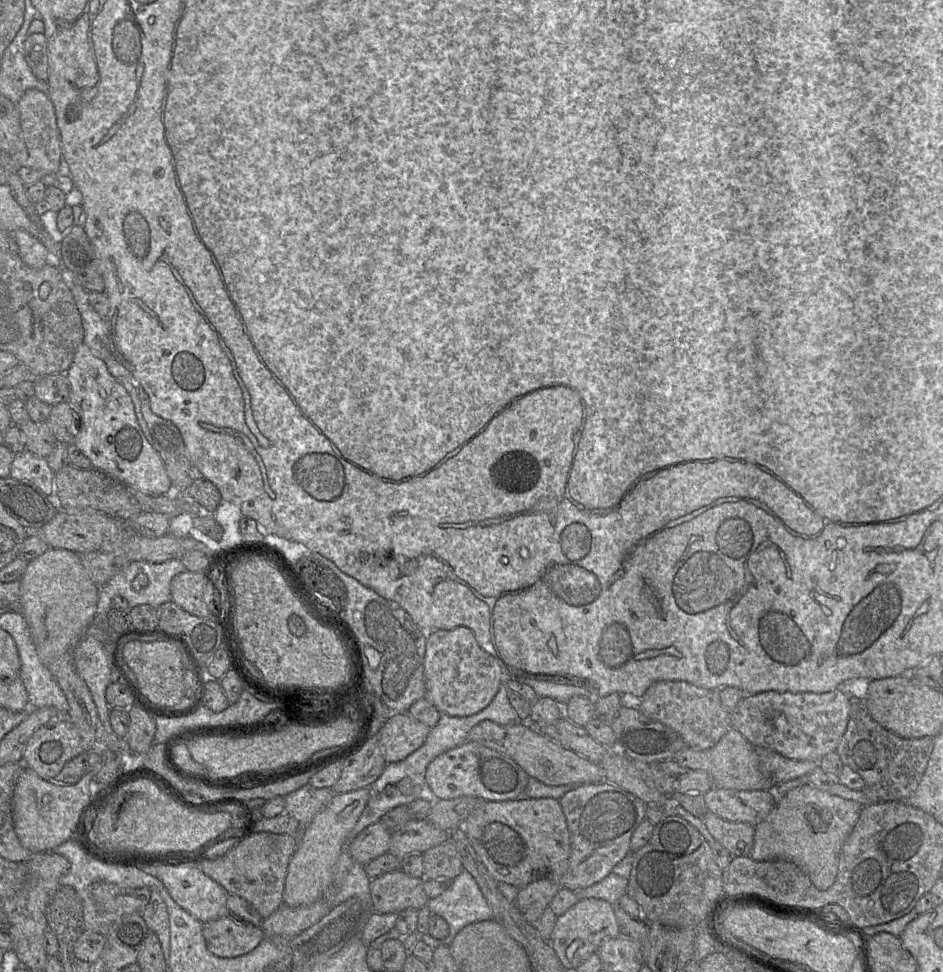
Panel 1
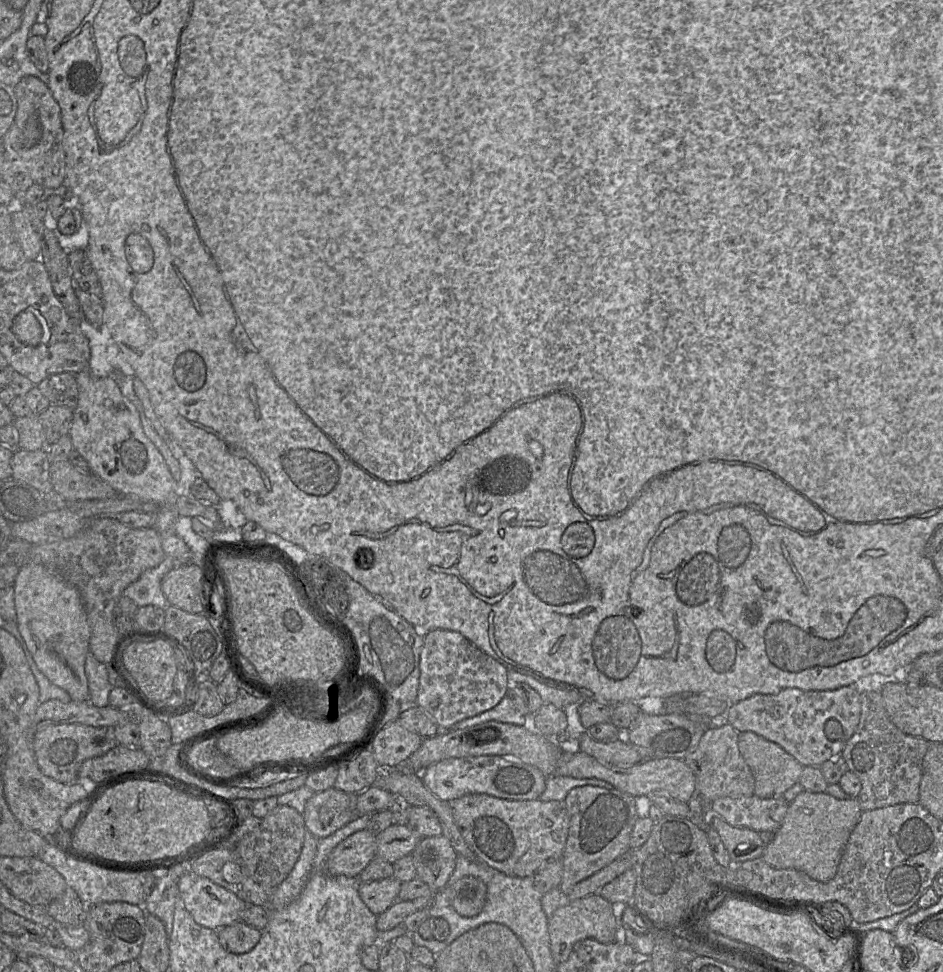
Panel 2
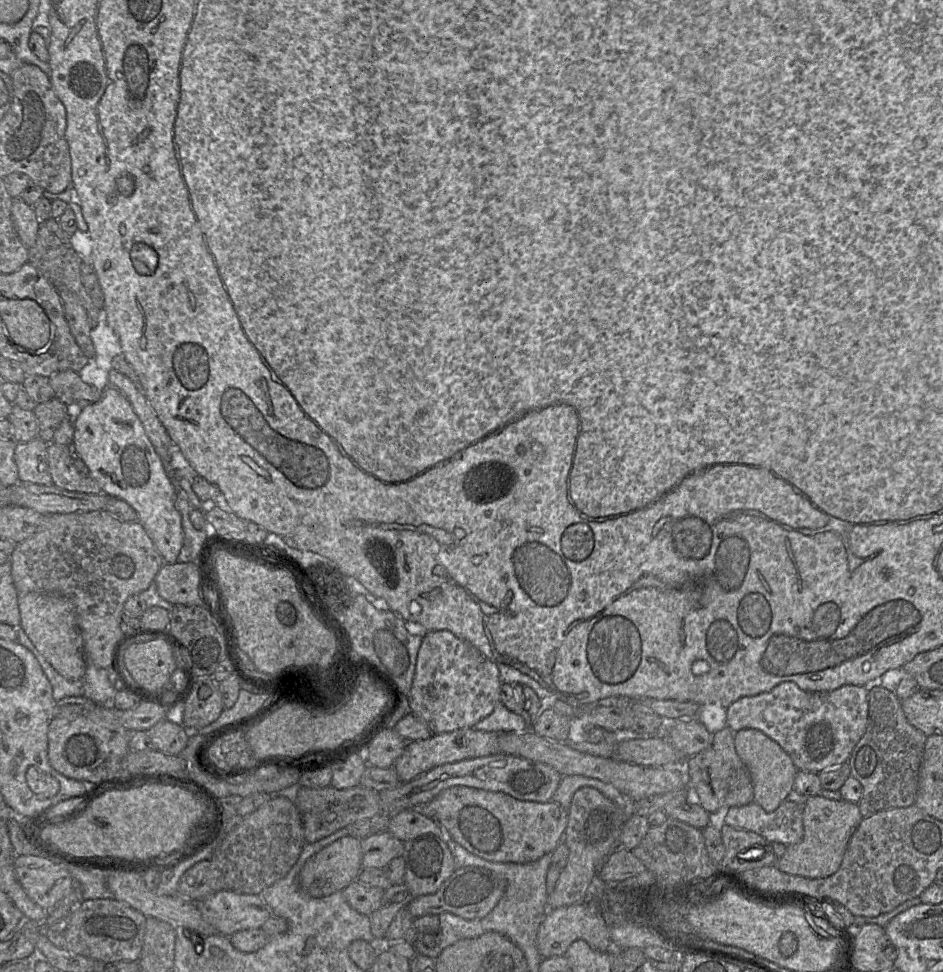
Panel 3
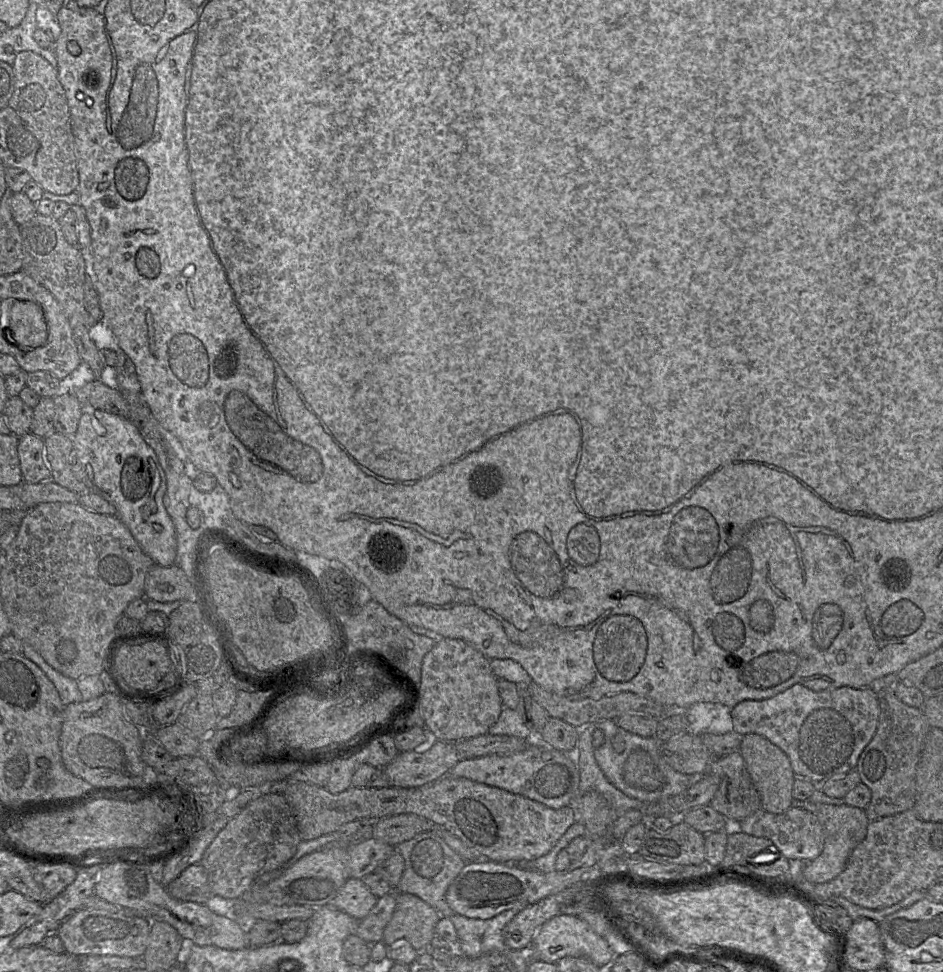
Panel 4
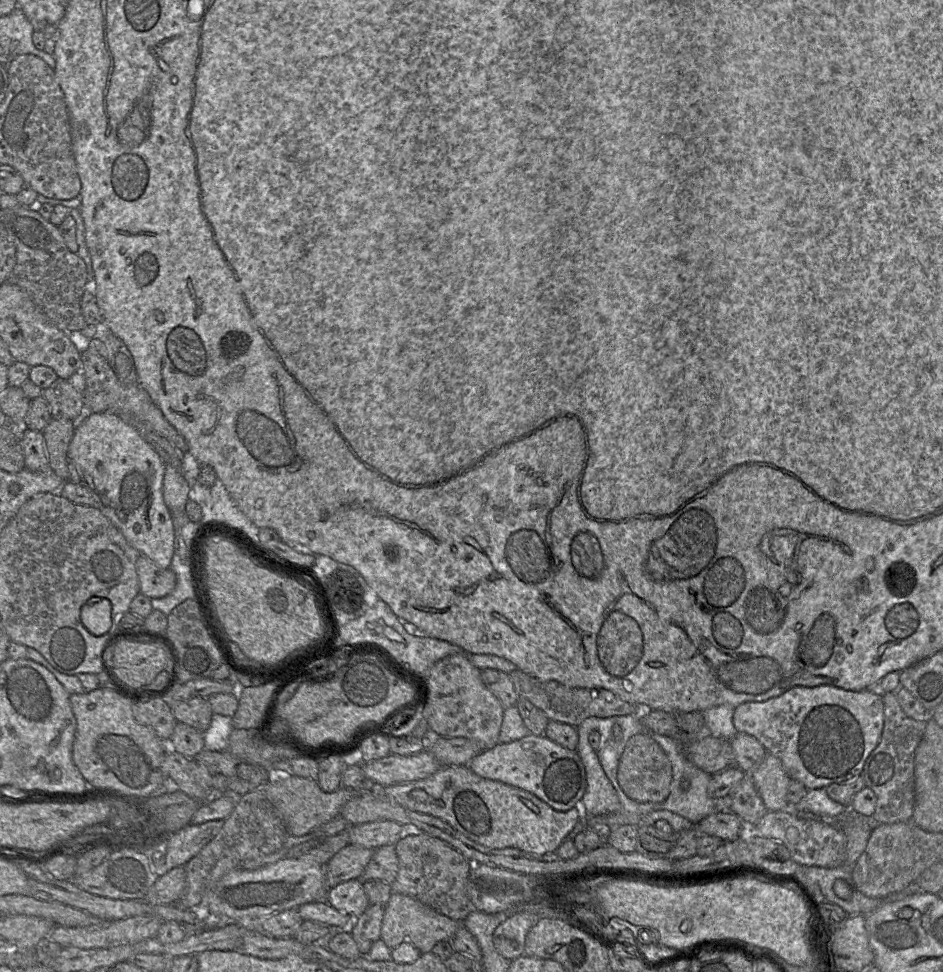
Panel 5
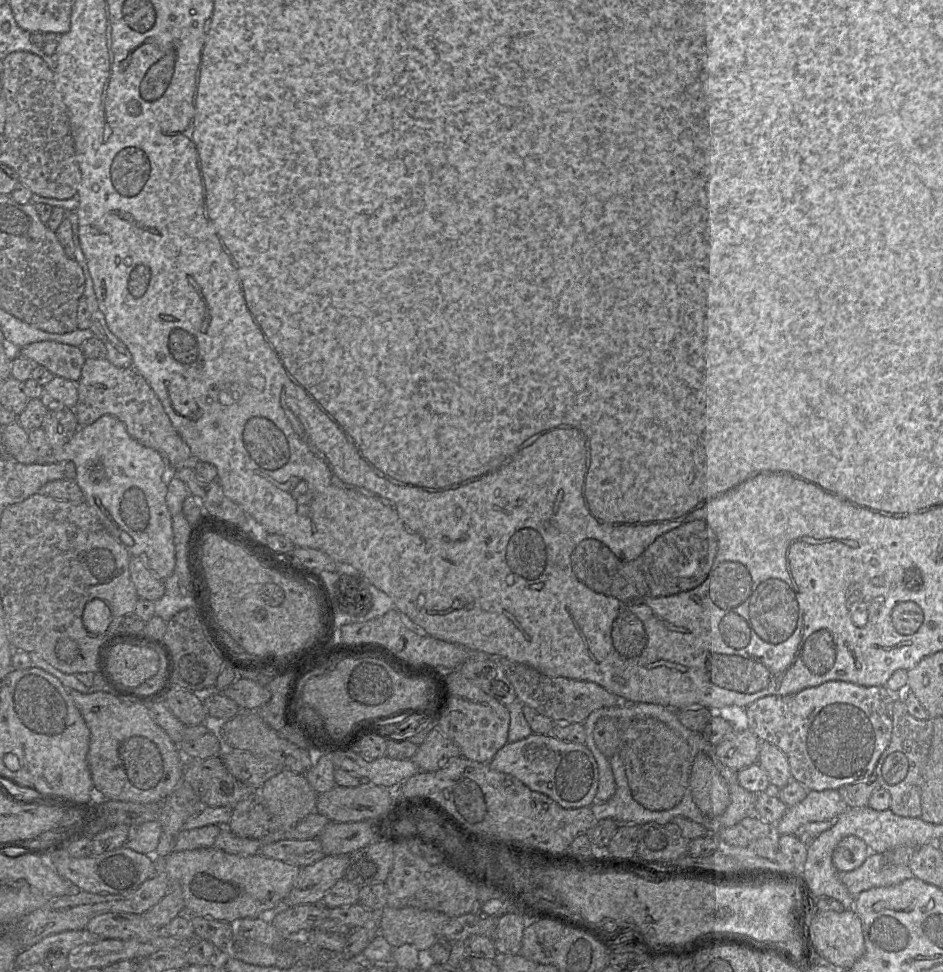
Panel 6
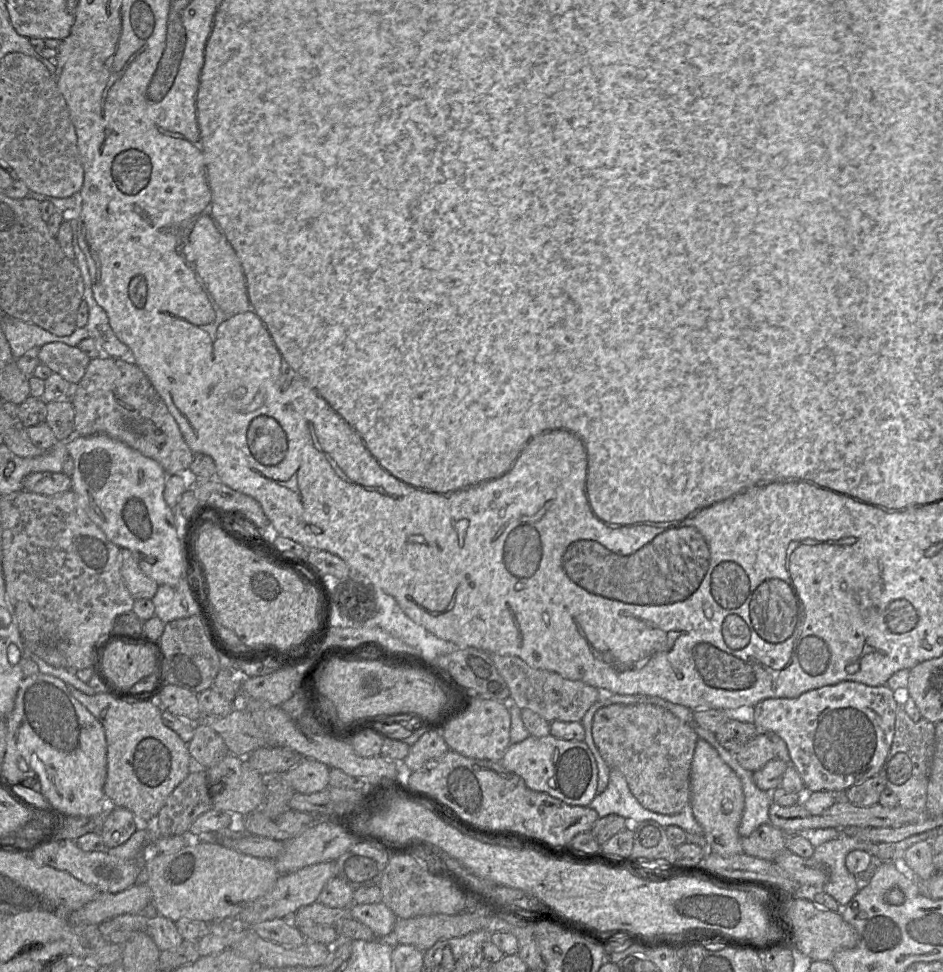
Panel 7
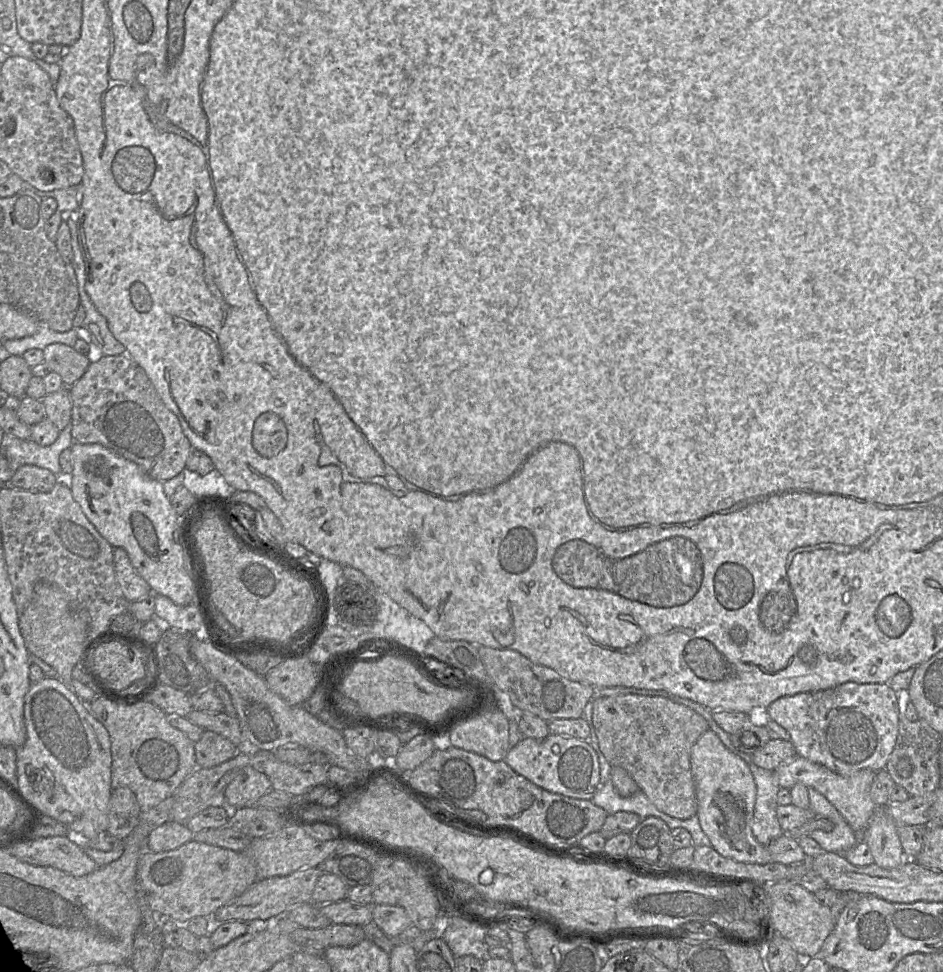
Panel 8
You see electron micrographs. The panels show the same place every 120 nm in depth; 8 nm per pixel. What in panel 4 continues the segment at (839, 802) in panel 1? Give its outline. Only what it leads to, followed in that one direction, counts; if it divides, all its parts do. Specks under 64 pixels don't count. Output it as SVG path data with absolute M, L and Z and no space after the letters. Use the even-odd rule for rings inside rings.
M817 804L816 816L824 831L824 844L821 854L814 860L807 862L803 869L803 876L810 883L820 884L837 877L846 867L848 858L854 848L865 838L867 819L865 810L847 804Z

